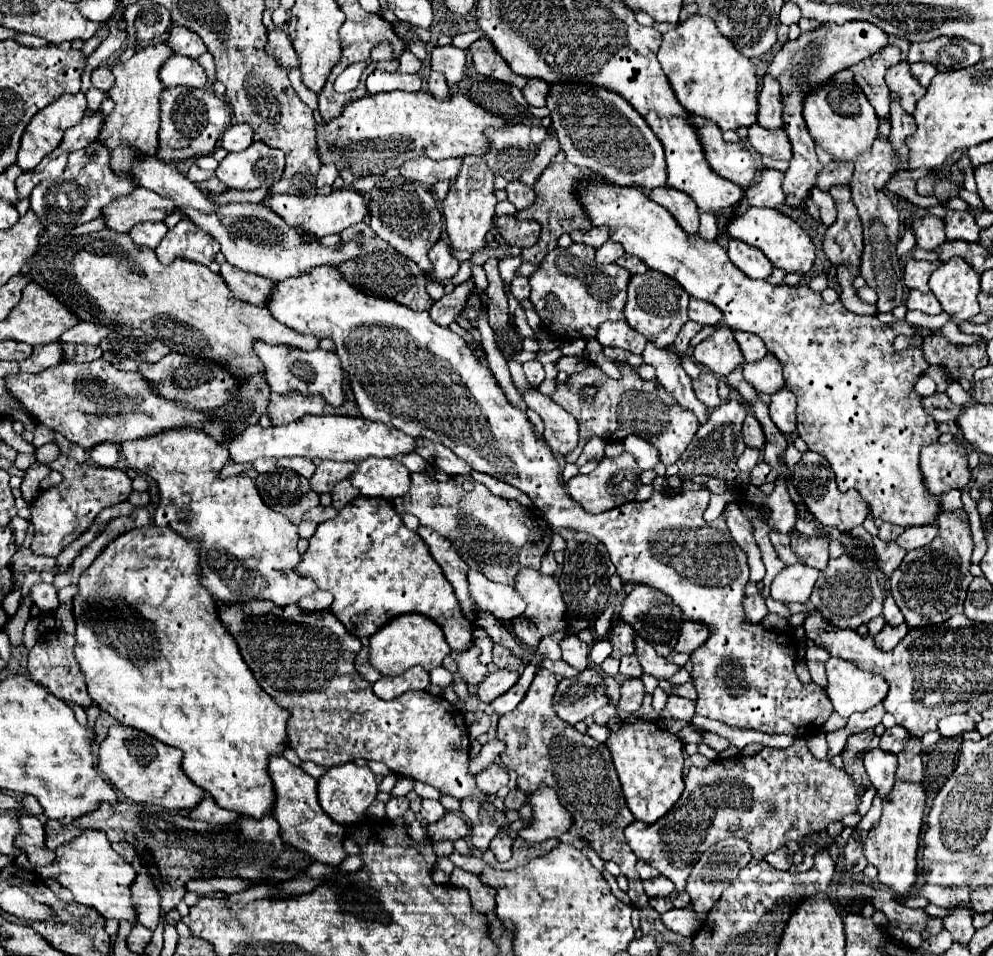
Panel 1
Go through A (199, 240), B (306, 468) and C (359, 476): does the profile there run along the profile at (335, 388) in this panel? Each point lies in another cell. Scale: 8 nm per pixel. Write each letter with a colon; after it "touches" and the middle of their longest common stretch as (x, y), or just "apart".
A: apart
B: apart
C: apart

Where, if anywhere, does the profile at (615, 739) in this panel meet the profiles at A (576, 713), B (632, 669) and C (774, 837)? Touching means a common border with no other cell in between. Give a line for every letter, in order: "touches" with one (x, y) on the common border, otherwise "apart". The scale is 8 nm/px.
A: apart
B: apart
C: touches (668, 810)

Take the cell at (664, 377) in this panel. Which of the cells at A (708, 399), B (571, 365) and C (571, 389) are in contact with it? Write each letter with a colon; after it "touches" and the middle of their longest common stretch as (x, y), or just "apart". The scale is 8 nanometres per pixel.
A: touches (696, 396)
B: apart
C: touches (677, 403)

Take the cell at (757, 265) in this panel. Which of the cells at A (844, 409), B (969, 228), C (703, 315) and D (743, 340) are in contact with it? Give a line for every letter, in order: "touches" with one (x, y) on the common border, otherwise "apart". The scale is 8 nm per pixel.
A: touches (741, 269)
B: apart
C: apart
D: apart

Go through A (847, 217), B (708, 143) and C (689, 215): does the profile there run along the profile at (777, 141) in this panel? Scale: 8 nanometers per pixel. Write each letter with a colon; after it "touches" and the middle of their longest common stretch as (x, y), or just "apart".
A: apart
B: touches (751, 149)
C: apart

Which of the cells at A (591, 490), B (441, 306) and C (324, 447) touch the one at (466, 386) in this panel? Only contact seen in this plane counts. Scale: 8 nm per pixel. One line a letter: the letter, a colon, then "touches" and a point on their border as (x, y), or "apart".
A: touches (594, 513)
B: touches (435, 321)
C: touches (390, 425)

